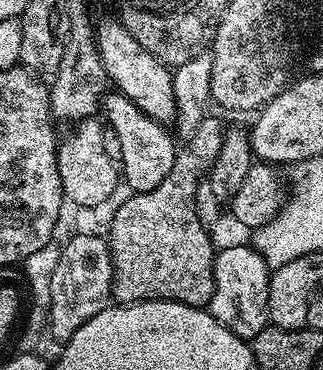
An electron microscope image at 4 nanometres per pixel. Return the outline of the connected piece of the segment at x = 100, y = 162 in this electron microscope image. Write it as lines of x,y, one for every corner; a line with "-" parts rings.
95,117
85,118
75,123
73,134
59,139
56,148
56,163
62,180
65,199
76,206
100,206
122,182
118,163
106,156
102,140
105,127
96,123

